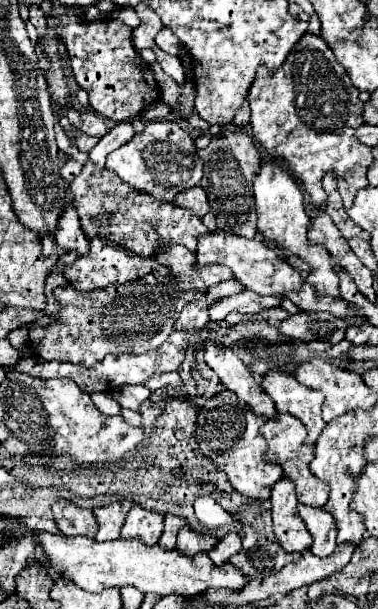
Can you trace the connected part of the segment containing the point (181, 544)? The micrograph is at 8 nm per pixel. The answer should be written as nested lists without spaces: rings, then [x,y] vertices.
[[[184,525],[178,533],[178,545],[176,547],[182,553],[192,555],[192,553],[200,553],[200,551],[210,551],[216,543],[218,543],[218,539],[214,535],[200,535],[190,525]]]

